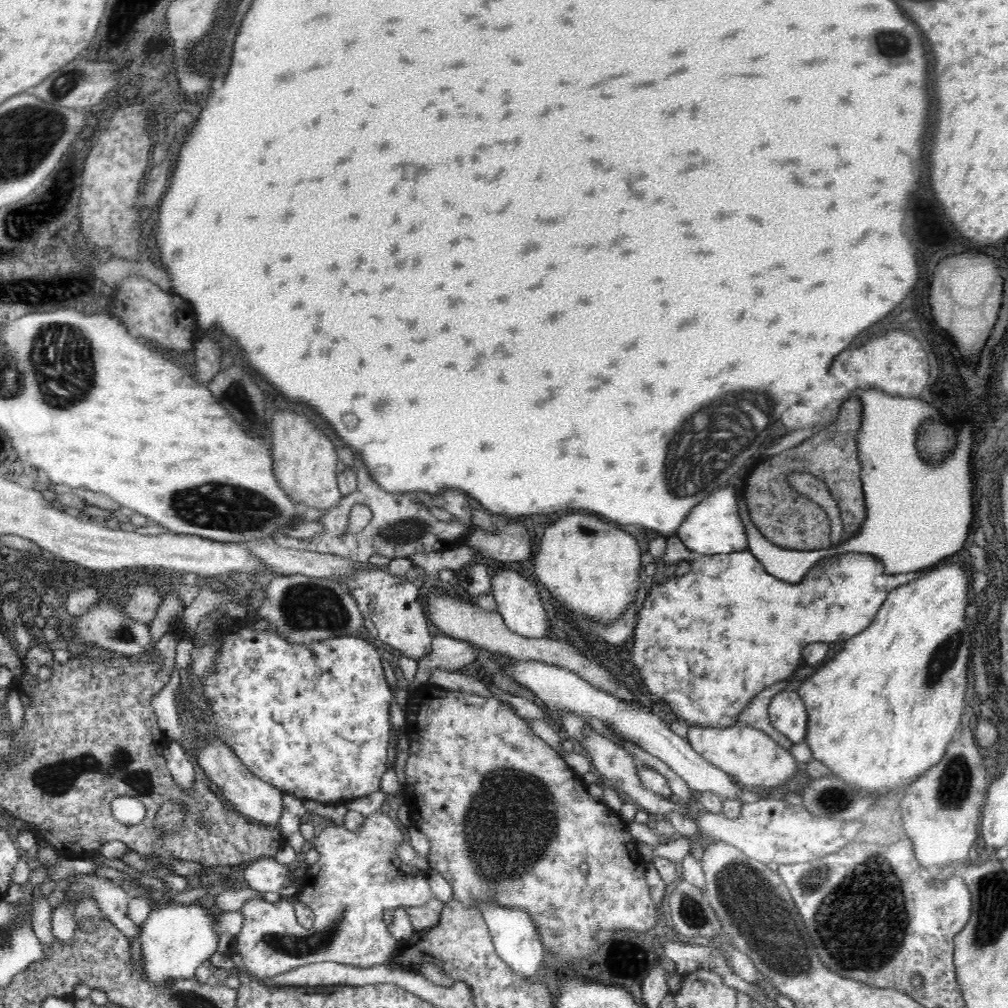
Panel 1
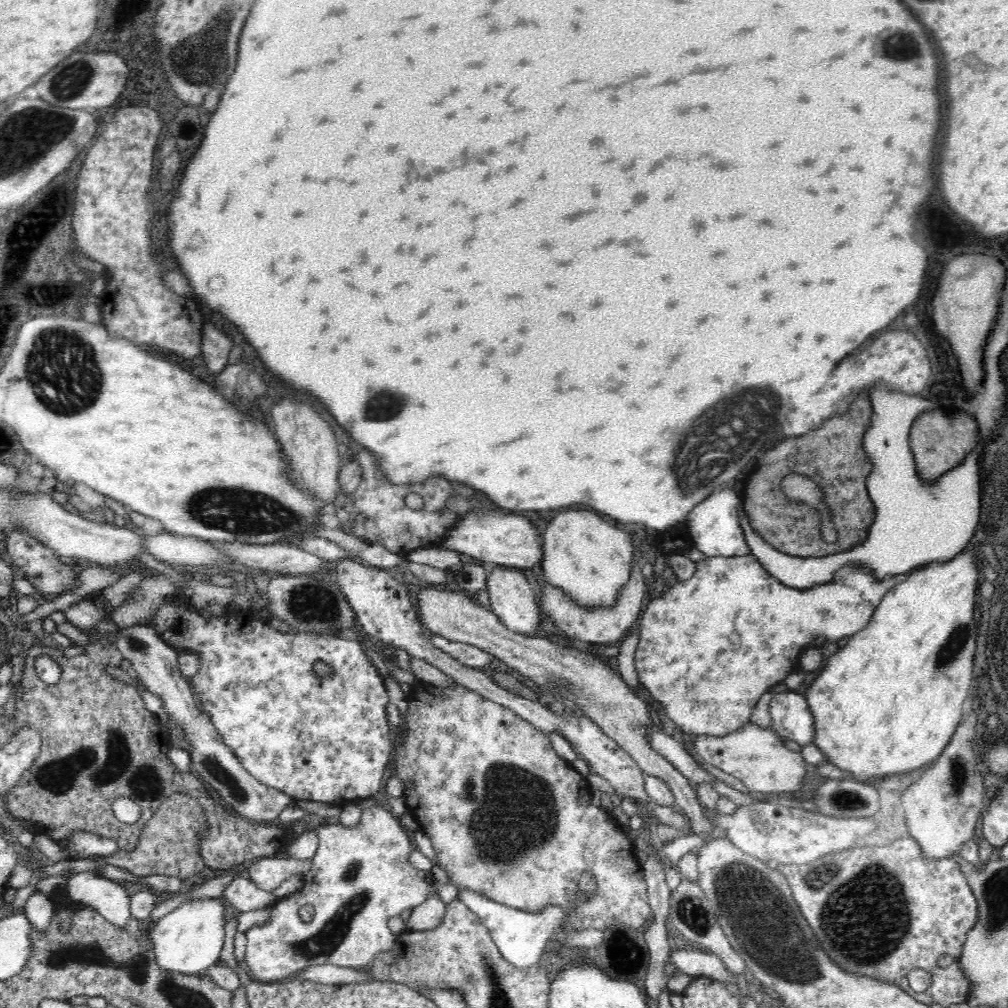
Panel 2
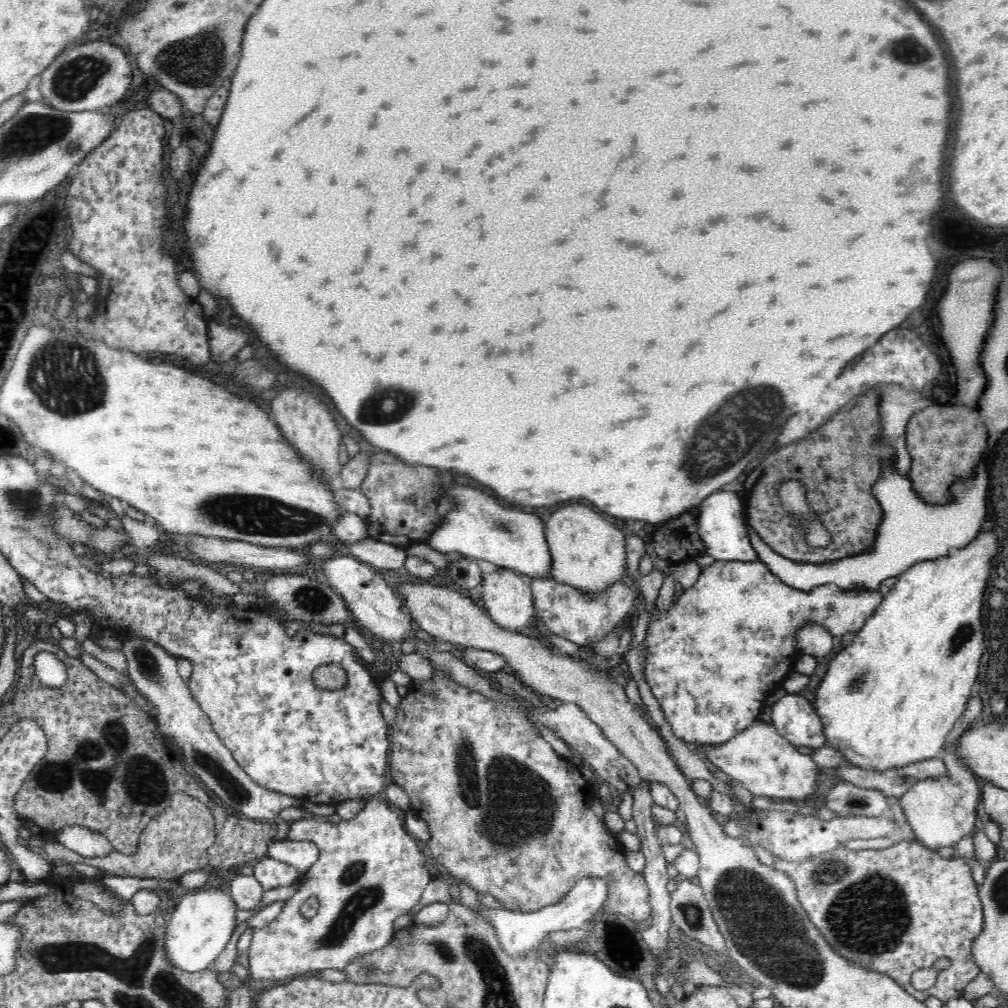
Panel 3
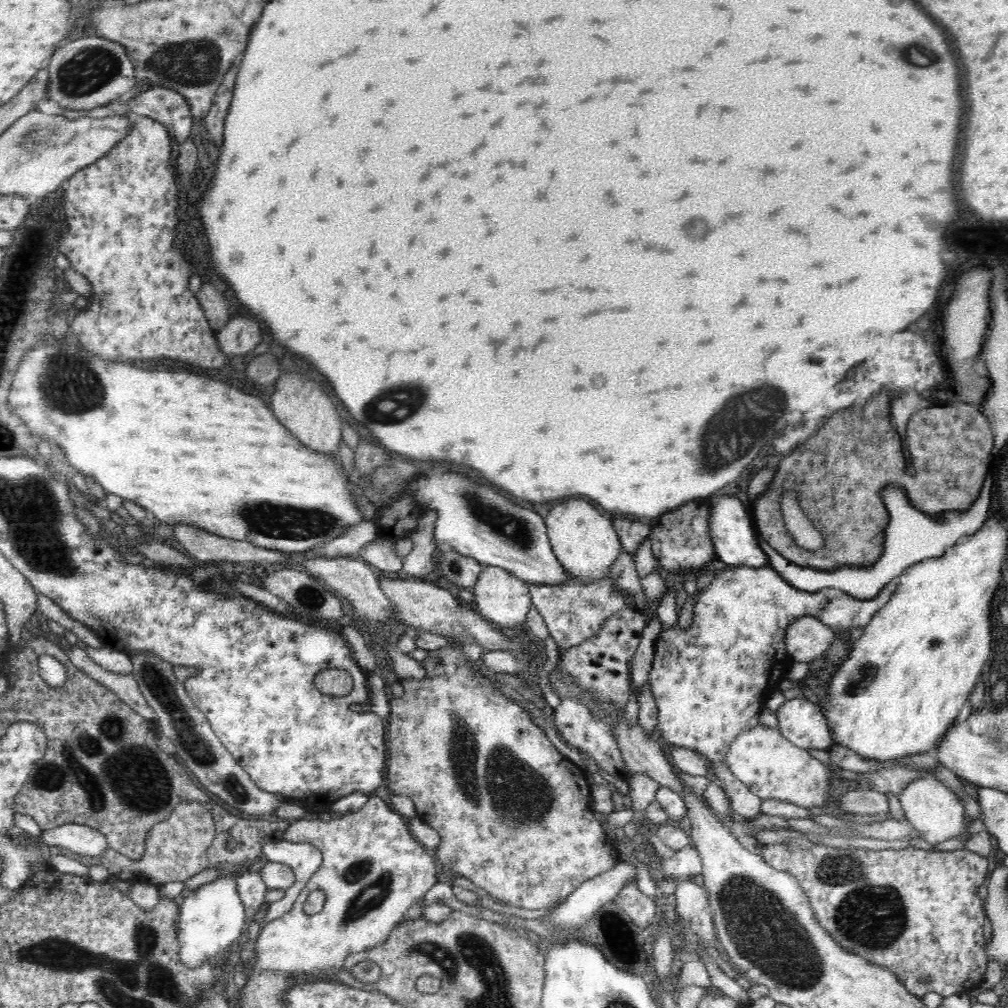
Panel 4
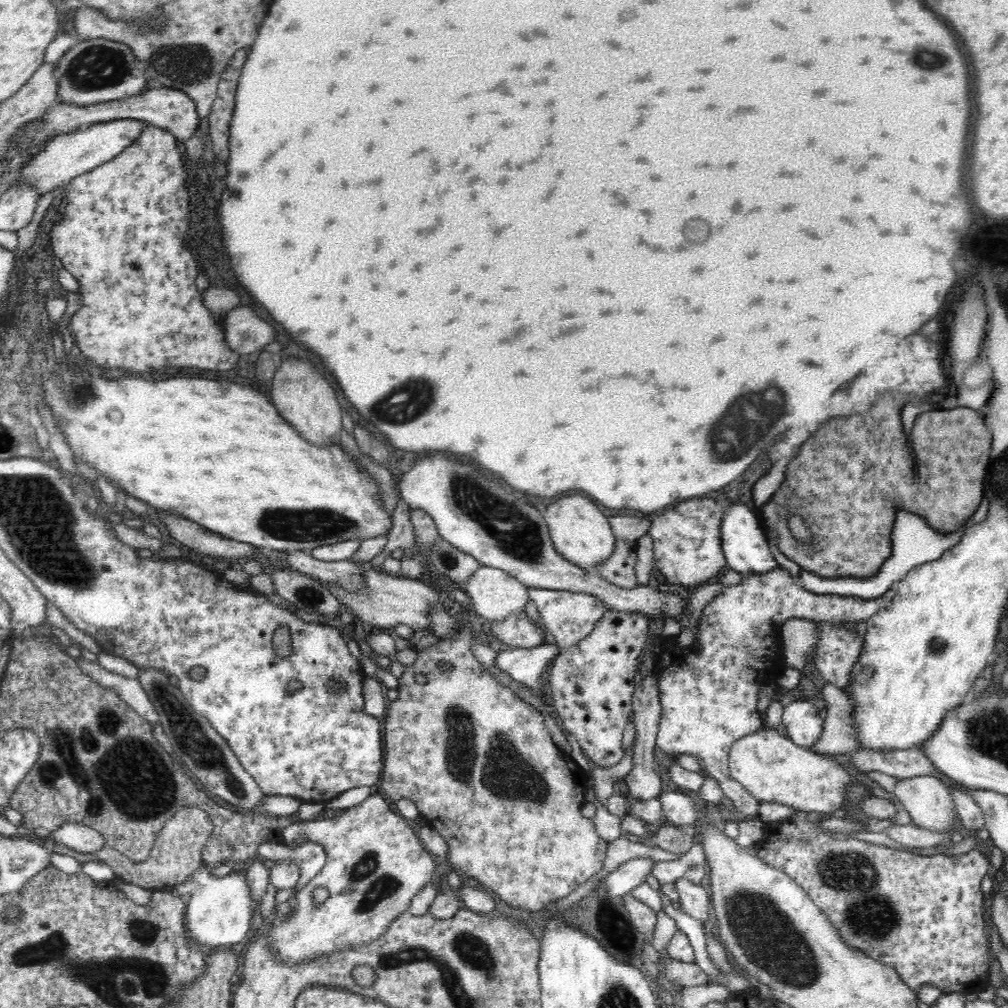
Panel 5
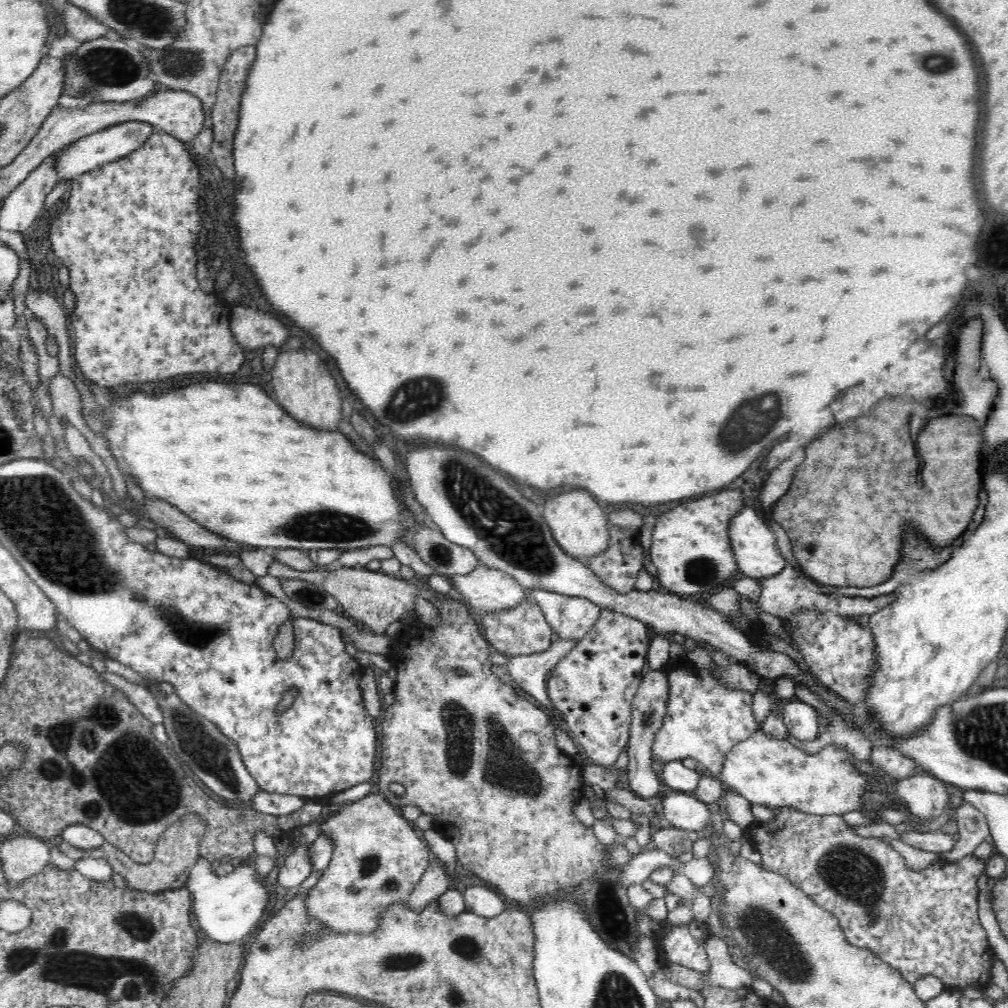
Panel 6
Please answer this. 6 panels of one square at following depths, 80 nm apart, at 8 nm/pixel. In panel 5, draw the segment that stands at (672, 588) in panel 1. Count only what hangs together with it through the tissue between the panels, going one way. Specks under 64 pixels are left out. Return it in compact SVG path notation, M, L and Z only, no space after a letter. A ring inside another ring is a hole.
M783 568L765 573L746 573L742 576L742 583L723 585L721 593L718 593L709 605L703 606L700 611L698 631L695 634L698 648L679 646L676 638L668 637L662 645L660 654L655 658L653 675L660 680L659 701L662 707L656 745L669 755L692 754L700 758L706 768L705 775L716 779L721 784L731 810L741 819L758 817L758 805L761 802L756 797L752 797L748 790L742 787L742 783L735 781L730 775L729 752L739 738L752 734L764 726L758 714L758 692L762 684L766 684L766 680L780 679L783 670L787 667L778 626L793 618L810 619L816 623L834 620L839 624L867 621L892 602L896 591L897 583L894 583L882 596L873 599L816 594L806 590L797 578L792 578L792 575Z

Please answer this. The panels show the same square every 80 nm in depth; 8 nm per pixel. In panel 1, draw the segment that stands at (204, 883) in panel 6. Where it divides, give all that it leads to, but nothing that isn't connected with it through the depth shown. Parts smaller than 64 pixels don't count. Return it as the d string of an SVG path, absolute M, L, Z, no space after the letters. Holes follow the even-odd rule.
M171 901L152 904L150 916L140 927L138 942L142 949L144 976L153 986L160 986L166 980L194 977L202 962L210 960L217 952L220 934L213 928L213 909L207 901L190 906Z

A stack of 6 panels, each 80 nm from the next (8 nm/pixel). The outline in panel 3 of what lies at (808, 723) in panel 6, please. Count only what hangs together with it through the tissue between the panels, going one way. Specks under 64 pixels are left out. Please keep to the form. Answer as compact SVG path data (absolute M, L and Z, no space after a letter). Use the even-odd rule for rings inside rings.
M787 693L771 705L771 711L771 724L793 745L825 746L822 723L809 697Z

